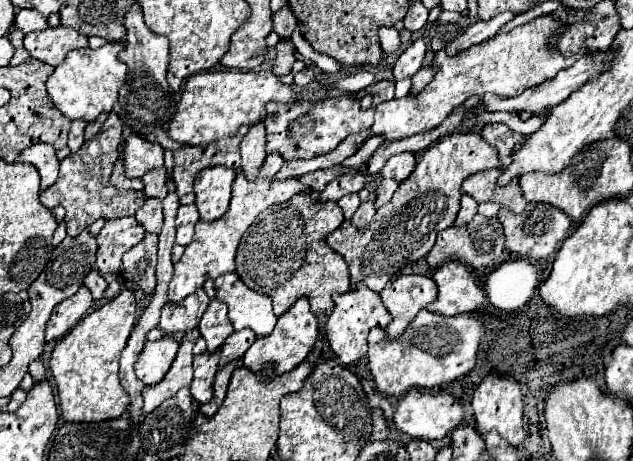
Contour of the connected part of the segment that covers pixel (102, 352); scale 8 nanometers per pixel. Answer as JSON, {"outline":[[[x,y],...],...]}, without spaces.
{"outline":[[[124,289],[94,313],[86,315],[52,351],[50,369],[58,387],[60,409],[66,421],[92,423],[120,417],[128,407],[128,393],[120,385],[118,361],[136,325],[136,295]]]}

